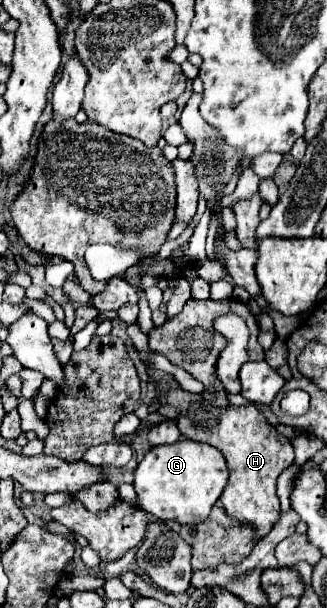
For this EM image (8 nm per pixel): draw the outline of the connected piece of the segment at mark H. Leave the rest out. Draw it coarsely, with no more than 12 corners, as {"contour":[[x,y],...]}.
{"contour":[[184,388],[162,400],[184,438],[228,462],[224,510],[262,538],[280,518],[292,442],[256,404],[216,408]]}

